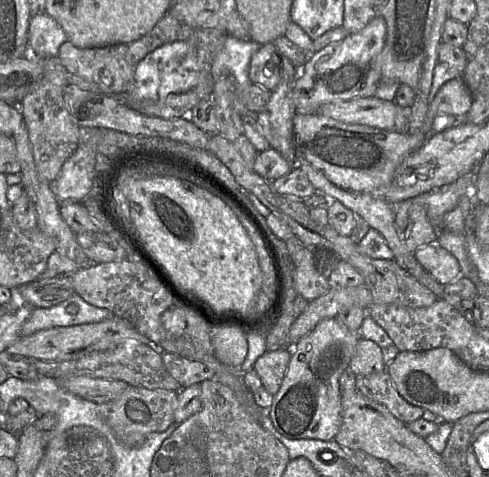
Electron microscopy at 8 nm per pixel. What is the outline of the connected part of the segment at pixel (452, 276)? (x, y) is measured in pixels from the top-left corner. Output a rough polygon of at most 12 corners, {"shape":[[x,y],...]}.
{"shape":[[436,243],[415,258],[444,286],[461,276],[457,259]]}

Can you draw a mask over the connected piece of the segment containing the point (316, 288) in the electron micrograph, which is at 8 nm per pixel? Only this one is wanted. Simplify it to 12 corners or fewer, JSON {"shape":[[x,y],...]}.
{"shape":[[314,249],[294,256],[295,287],[308,302],[331,289]]}

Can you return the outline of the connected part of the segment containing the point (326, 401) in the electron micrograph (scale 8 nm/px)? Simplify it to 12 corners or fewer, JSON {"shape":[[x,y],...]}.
{"shape":[[336,318],[293,346],[266,410],[289,439],[334,439],[359,339]]}

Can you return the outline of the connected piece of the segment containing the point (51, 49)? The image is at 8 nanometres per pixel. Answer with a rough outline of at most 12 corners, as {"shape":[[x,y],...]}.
{"shape":[[46,12],[30,17],[28,53],[57,57],[67,35]]}

